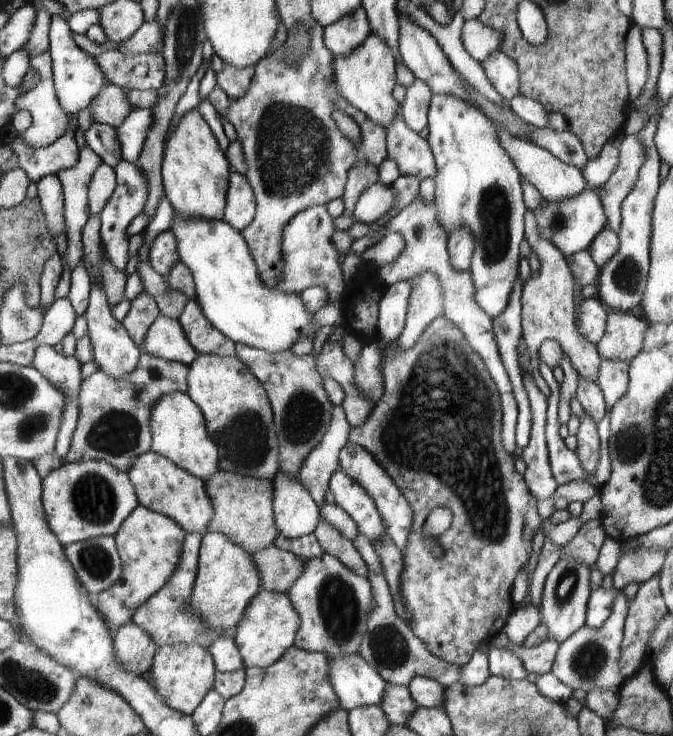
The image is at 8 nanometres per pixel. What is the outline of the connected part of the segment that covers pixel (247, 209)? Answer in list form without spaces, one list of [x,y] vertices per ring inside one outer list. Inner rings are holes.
[[[232,170],[229,174],[223,220],[240,232],[251,224],[255,210],[256,201],[250,183],[244,175]]]

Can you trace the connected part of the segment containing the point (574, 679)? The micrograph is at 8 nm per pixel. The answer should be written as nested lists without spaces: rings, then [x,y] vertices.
[[[619,590],[613,609],[606,622],[598,628],[584,625],[559,647],[551,672],[573,691],[581,690],[588,694],[593,690],[612,691],[618,693],[623,685],[620,672],[621,642],[628,612],[628,603],[622,590]]]

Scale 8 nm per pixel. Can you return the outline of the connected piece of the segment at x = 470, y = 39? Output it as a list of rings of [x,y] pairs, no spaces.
[[[480,19],[464,21],[461,39],[467,53],[481,63],[494,51],[500,51],[505,41],[505,32],[485,25]]]

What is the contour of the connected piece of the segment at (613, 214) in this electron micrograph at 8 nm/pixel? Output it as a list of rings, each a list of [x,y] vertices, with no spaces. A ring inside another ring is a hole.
[[[626,135],[620,145],[619,164],[605,182],[600,200],[608,226],[616,233],[621,229],[621,204],[634,190],[639,170],[645,164],[647,152],[638,135]]]

